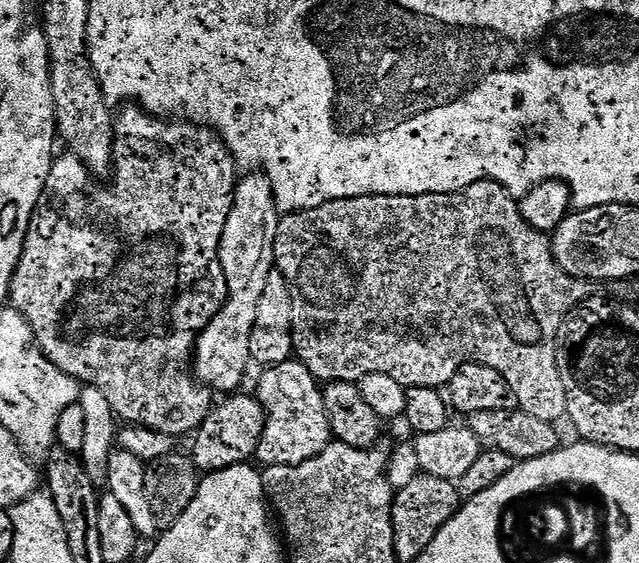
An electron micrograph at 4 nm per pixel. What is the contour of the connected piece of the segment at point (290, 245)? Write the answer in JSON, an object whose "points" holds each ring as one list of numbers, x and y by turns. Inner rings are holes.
{"points":[[479,180,470,186,466,186,457,192,447,192,446,194,418,194,417,196,355,196,354,198,342,198,341,200,325,200,322,206,307,208,301,212,290,212,281,215,278,226,276,242,276,263,275,267,288,279,288,287,292,290,292,347,298,353,299,359,310,370,310,374,320,382,331,382,333,380,350,380,359,382,366,374,390,374,390,378,398,378,398,382,404,388,438,388,443,389,458,374,458,370,467,364,485,364,510,382,510,386,516,395,516,403,519,411,526,414,534,414,534,418,542,418,542,422,560,422,568,415,568,399,566,398,566,386,562,382,560,373,560,353,558,351,558,341,560,339,560,327,568,315,590,295,589,281,579,280,566,272,558,264,552,253,552,241,549,233,534,230,526,218,522,218,517,197,510,195,503,186,496,180]]}

